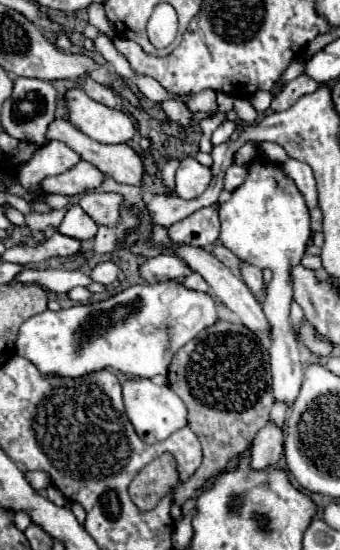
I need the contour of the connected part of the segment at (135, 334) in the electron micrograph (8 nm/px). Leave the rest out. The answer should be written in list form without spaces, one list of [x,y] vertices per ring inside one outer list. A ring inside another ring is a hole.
[[[180,281],[134,285],[106,301],[76,305],[60,311],[44,311],[30,317],[18,331],[16,353],[32,361],[44,375],[56,373],[62,377],[82,377],[104,367],[116,367],[116,371],[124,375],[152,379],[154,375],[166,375],[172,355],[190,339],[194,339],[202,329],[212,327],[218,321],[218,307],[220,303],[212,295],[188,289]]]

